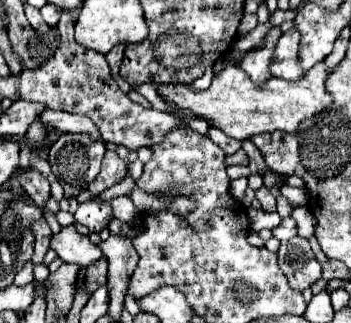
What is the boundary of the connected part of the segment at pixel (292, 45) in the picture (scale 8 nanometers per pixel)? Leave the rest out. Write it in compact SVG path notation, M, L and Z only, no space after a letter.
M292 28L292 30L284 32L276 44L274 60L270 64L272 76L284 78L284 80L302 78L302 74L306 74L306 70L302 70L302 66L298 62L298 54L300 54L300 34L296 28Z

